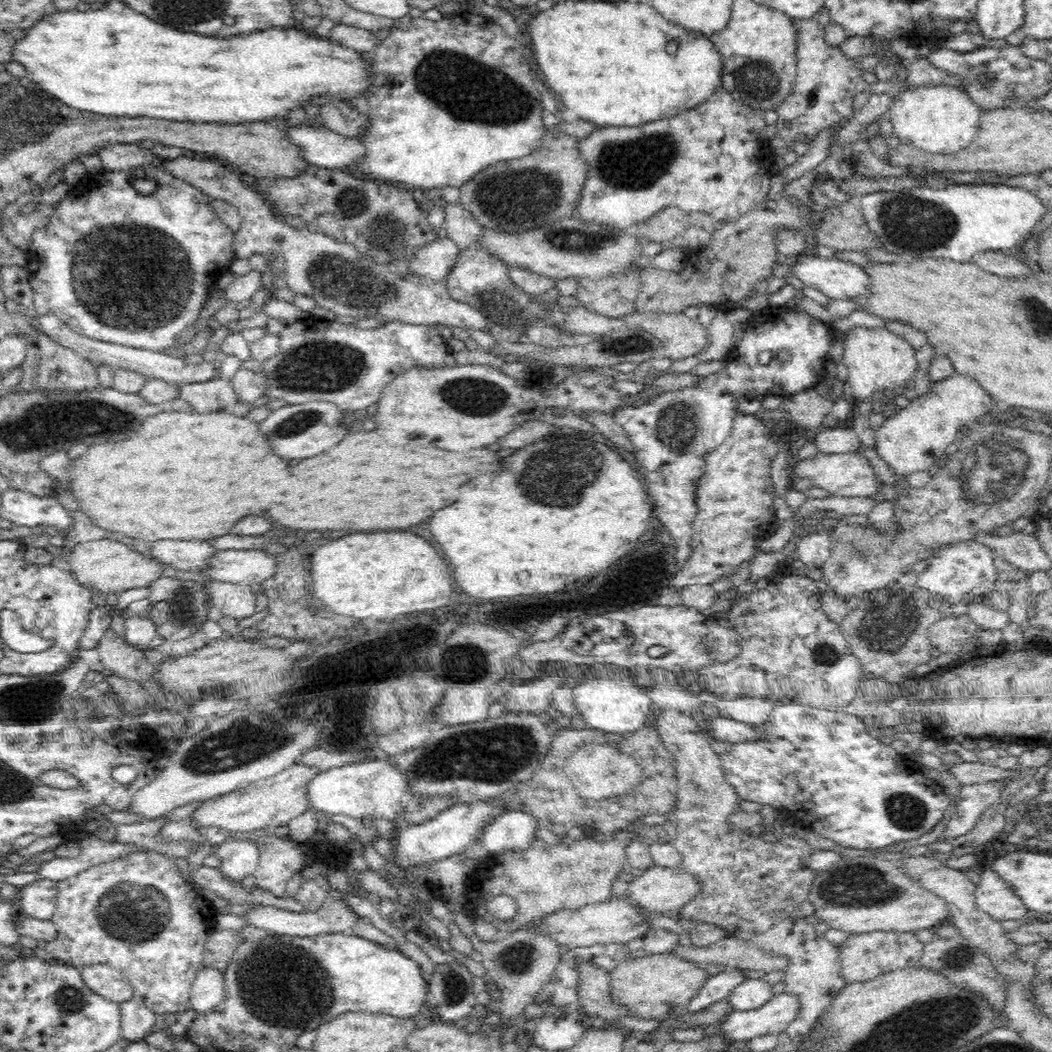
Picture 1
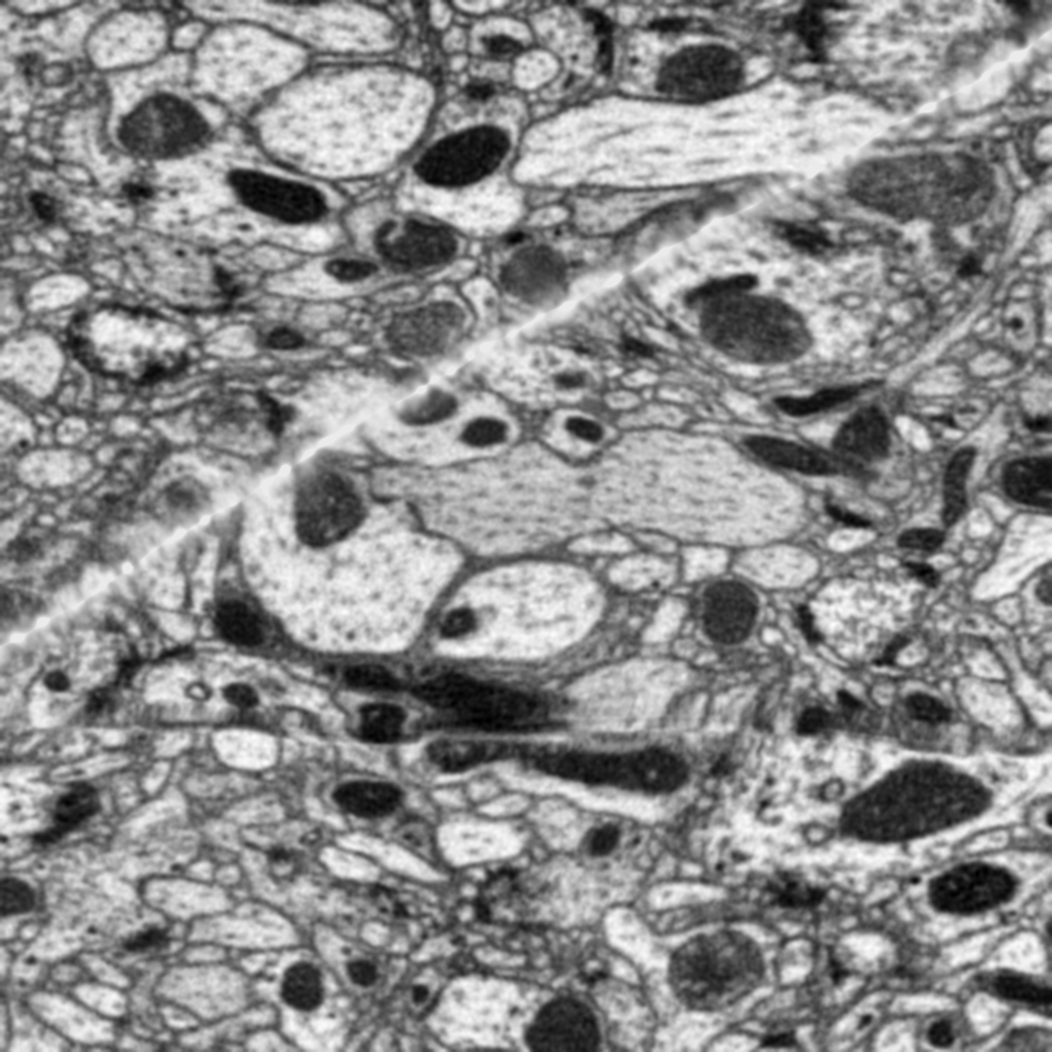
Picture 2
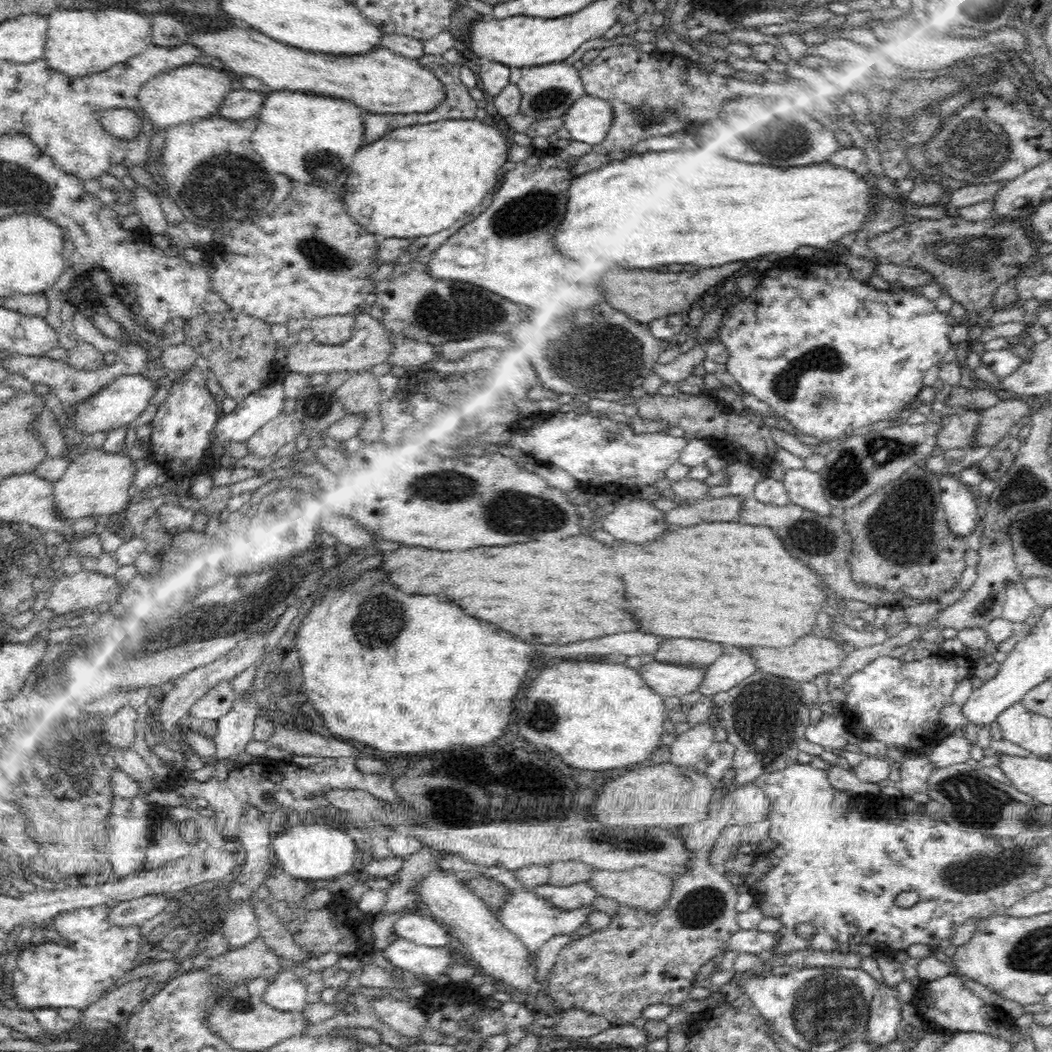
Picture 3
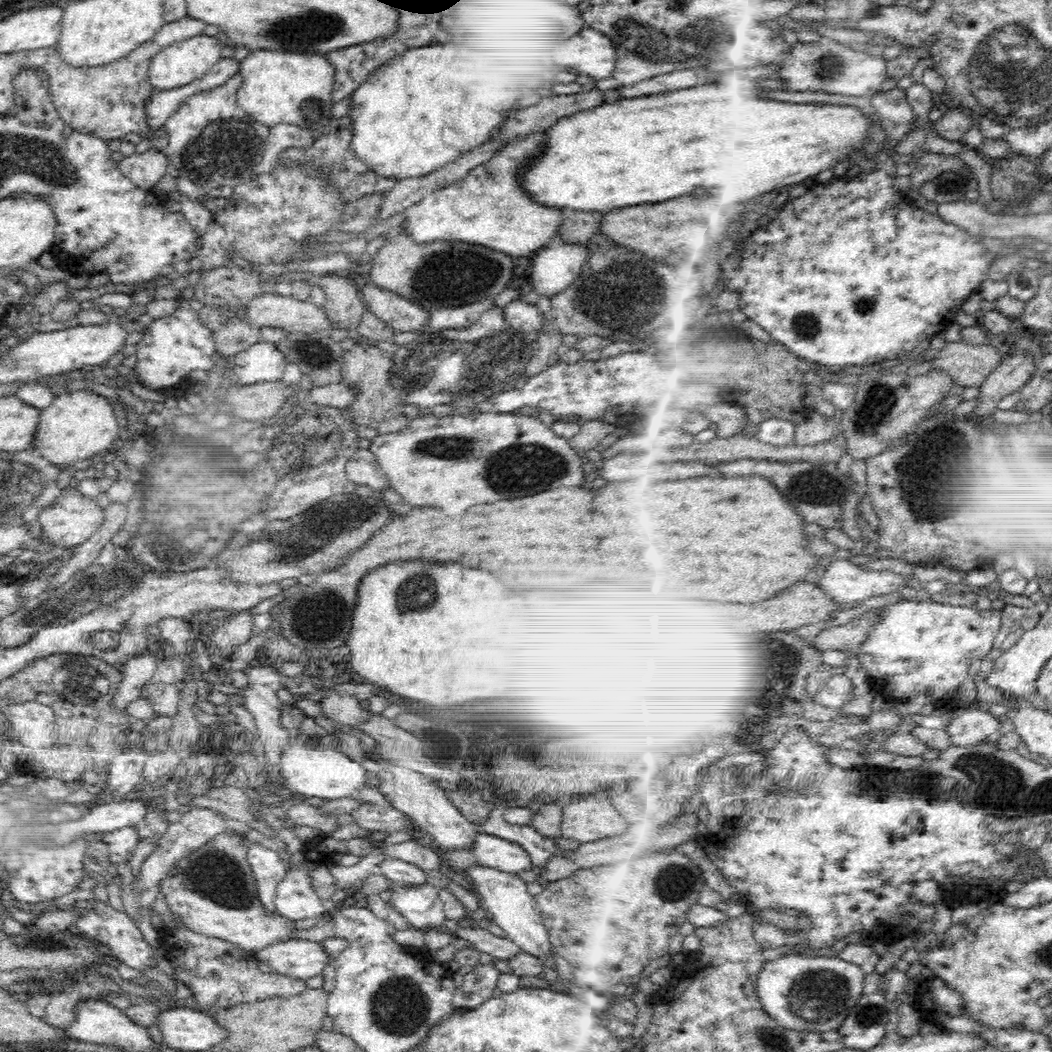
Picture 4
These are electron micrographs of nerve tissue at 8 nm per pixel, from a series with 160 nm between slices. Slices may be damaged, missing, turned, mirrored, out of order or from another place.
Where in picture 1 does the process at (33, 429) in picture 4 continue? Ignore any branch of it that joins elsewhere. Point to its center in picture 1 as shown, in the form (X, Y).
(913, 441)

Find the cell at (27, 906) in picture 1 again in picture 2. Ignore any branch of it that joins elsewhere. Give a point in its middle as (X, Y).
(797, 958)

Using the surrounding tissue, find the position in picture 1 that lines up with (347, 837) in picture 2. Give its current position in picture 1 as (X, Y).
(524, 797)

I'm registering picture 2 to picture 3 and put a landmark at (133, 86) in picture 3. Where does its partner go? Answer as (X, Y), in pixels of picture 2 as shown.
(76, 38)

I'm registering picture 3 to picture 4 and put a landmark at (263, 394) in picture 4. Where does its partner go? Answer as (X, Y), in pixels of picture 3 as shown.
(251, 438)

